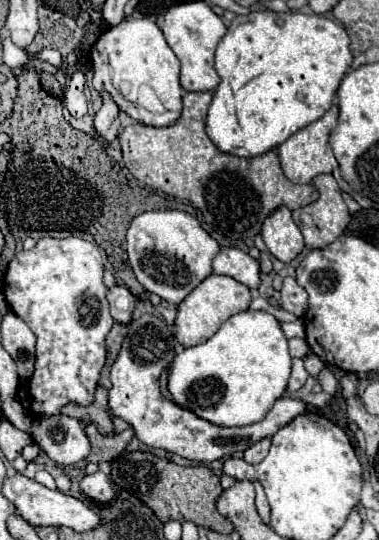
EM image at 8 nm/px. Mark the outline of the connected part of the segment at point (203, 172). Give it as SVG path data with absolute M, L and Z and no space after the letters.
M211 91L185 93L183 115L175 125L149 127L135 123L119 135L125 165L137 181L167 195L191 201L203 213L207 225L229 239L255 237L261 233L263 219L283 203L293 211L319 197L311 183L295 187L295 183L287 181L275 151L267 151L253 159L221 153L205 133L205 117L211 99Z

